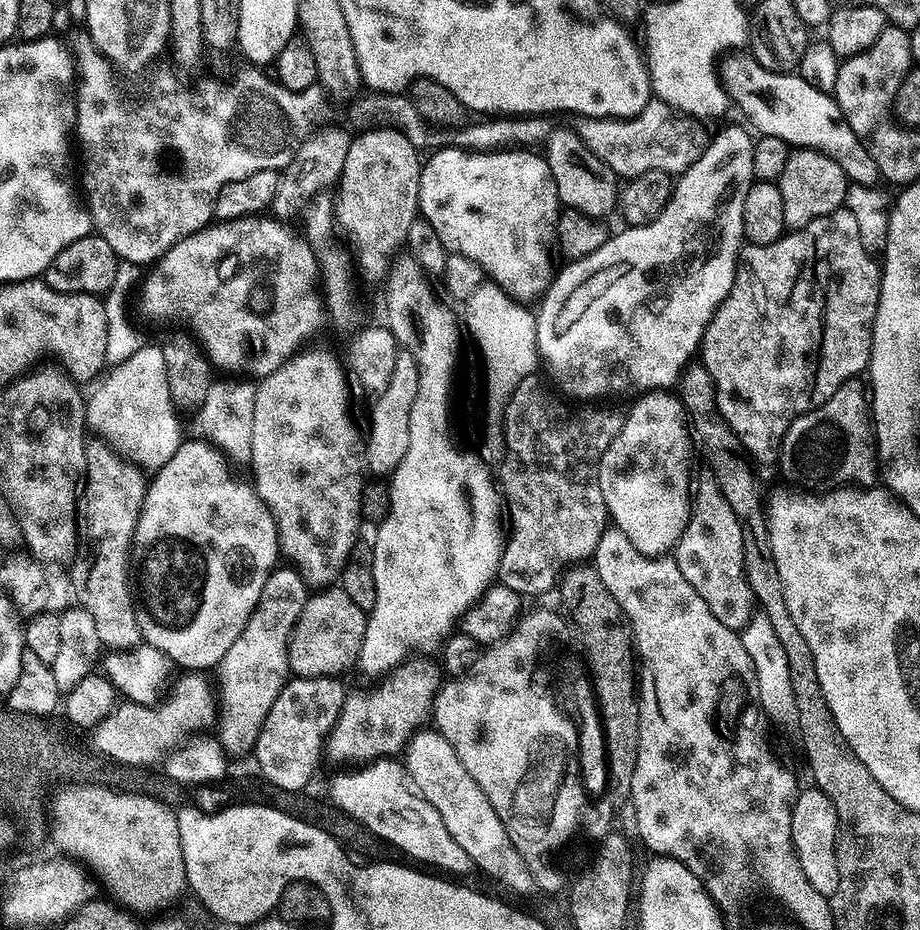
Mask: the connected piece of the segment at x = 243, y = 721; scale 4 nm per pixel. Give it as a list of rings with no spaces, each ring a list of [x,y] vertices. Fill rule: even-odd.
[[[287,567],[272,569],[266,578],[266,586],[262,586],[258,606],[254,606],[254,614],[250,614],[242,634],[234,638],[234,646],[226,650],[218,665],[224,696],[228,699],[228,720],[223,719],[218,726],[218,739],[225,753],[233,752],[240,756],[255,749],[262,722],[266,722],[266,714],[270,714],[274,698],[278,698],[290,679],[288,639],[298,622],[298,614],[302,614],[302,606],[306,606],[310,585],[295,567]]]

